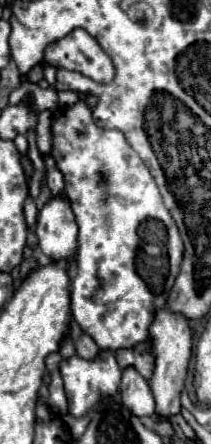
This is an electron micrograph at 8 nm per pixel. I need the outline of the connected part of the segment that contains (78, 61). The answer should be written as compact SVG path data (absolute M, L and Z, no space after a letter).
M74 29L60 41L48 45L42 63L30 69L30 81L38 83L44 77L44 65L78 71L96 83L110 83L114 79L112 59L84 29Z

